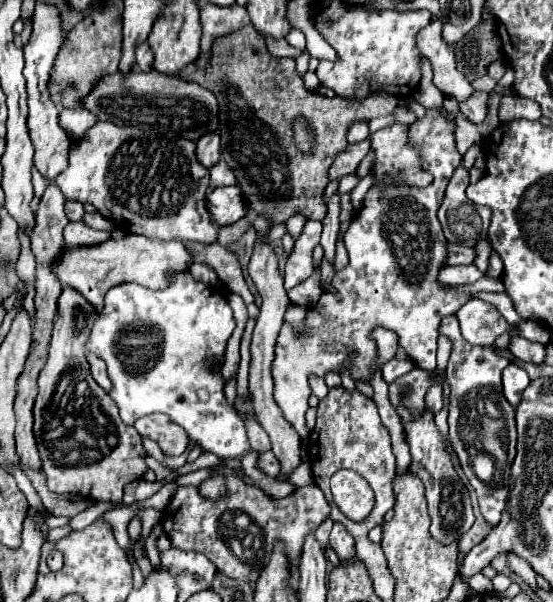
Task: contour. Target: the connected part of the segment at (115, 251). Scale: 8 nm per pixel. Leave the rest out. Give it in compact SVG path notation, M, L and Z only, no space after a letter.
M125 235L119 241L109 239L95 247L79 247L65 251L55 271L57 277L61 279L61 285L69 285L81 291L81 295L85 295L85 299L95 307L95 313L101 315L105 307L103 297L107 289L119 283L139 283L149 289L167 289L173 275L187 271L191 263L193 263L191 253L181 241L161 243L161 241L145 239L141 235Z

